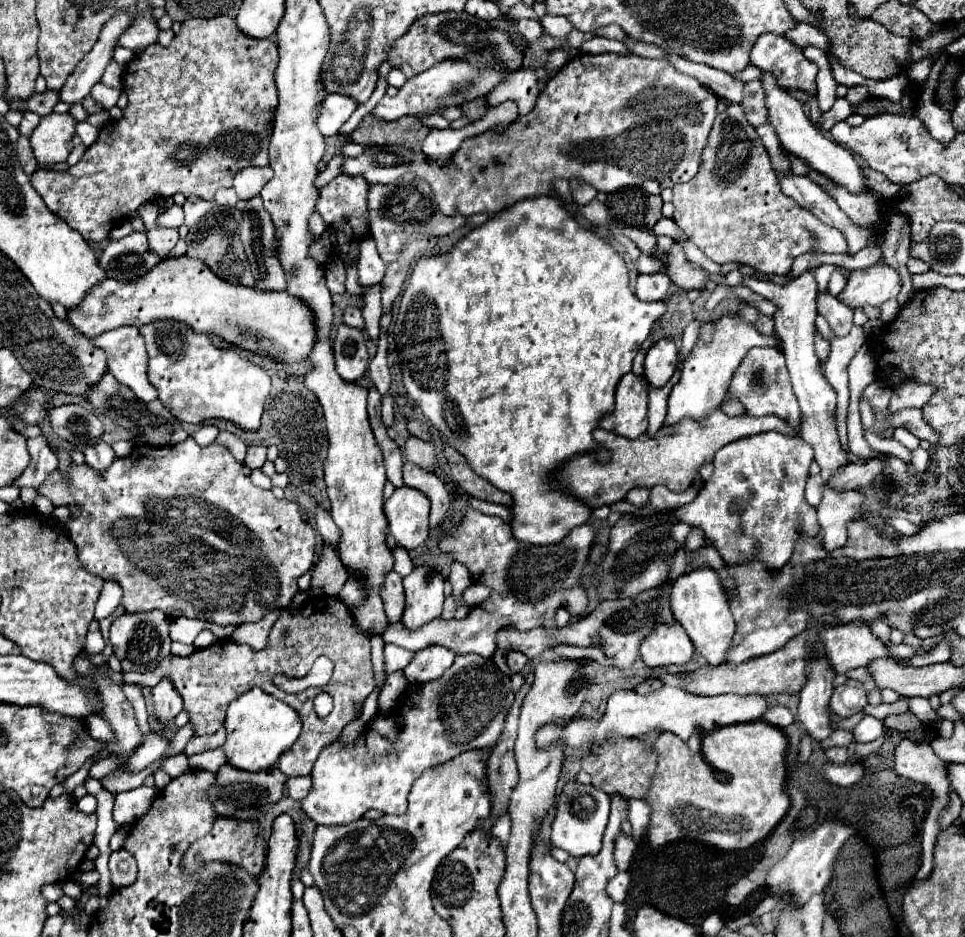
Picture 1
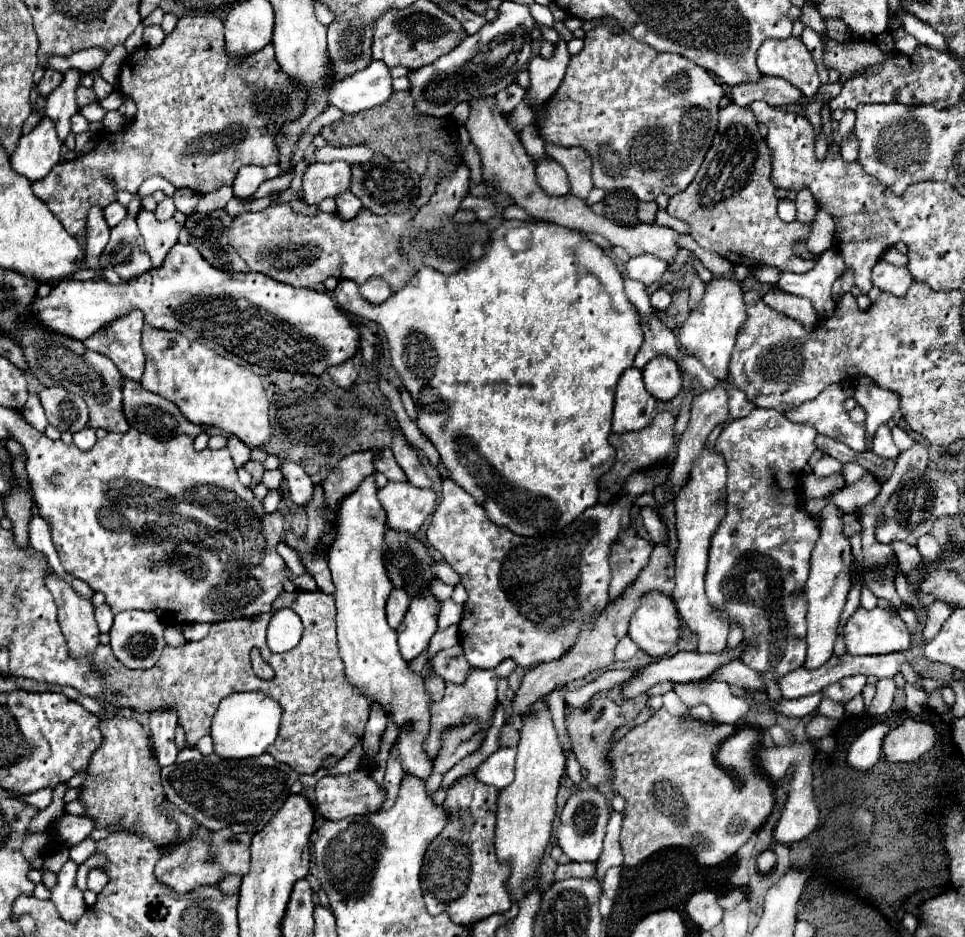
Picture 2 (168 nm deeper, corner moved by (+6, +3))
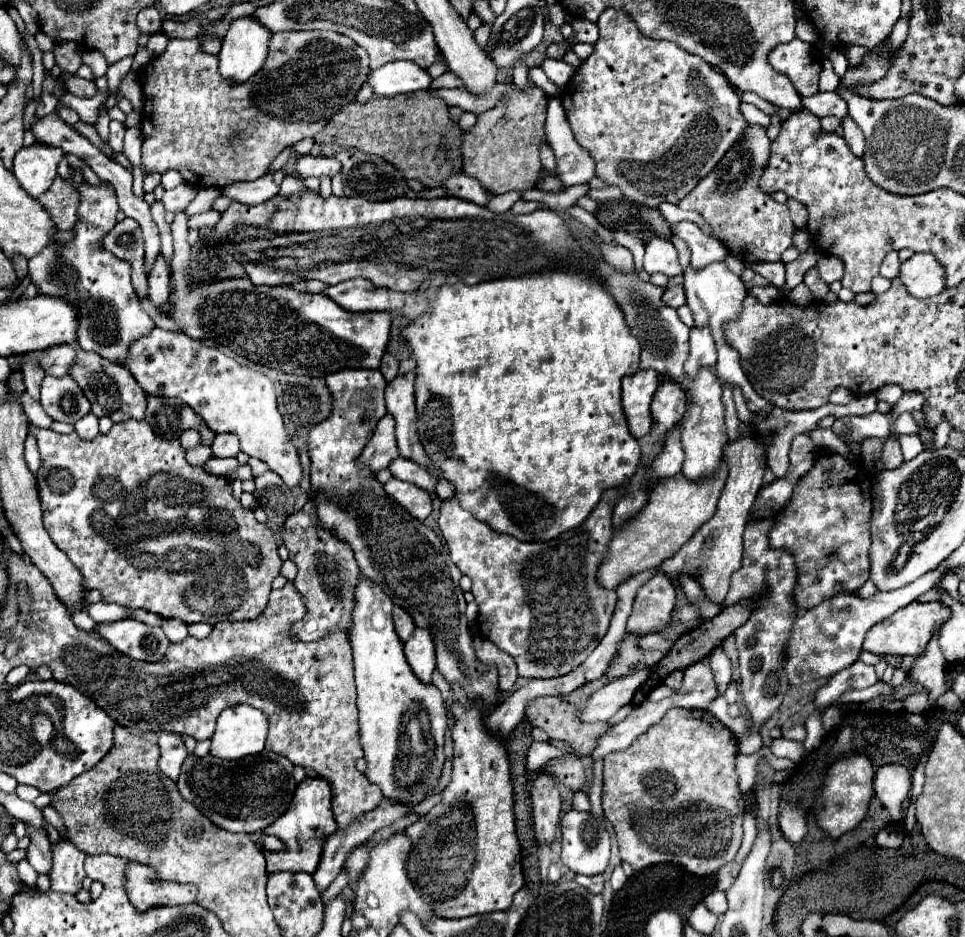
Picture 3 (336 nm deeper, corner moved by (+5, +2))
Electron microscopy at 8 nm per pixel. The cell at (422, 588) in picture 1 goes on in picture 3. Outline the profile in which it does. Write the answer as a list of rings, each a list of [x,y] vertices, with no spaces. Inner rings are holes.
[[[417,627],[413,631],[409,641],[405,643],[405,657],[417,679],[423,683],[431,683],[431,675],[435,671],[435,647],[427,629]]]

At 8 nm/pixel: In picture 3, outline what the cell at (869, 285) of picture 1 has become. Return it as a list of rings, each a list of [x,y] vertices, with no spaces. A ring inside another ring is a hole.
[[[915,253],[901,265],[899,281],[913,297],[933,297],[945,289],[945,269],[933,253]]]

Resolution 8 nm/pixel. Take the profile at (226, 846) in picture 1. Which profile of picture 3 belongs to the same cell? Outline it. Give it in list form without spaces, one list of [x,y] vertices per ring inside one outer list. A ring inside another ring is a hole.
[[[127,863],[125,879],[127,895],[137,911],[147,911],[149,907],[173,907],[193,903],[197,897],[197,887],[161,881],[151,867],[145,867],[141,863]]]

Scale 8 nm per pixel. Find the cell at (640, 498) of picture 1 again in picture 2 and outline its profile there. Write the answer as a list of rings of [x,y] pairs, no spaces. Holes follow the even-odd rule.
[[[642,506],[642,508],[640,508],[640,516],[642,516],[642,524],[644,524],[646,532],[650,534],[652,542],[654,542],[654,544],[660,542],[660,540],[662,540],[662,534],[664,534],[664,526],[662,526],[658,514],[656,514],[650,506]]]

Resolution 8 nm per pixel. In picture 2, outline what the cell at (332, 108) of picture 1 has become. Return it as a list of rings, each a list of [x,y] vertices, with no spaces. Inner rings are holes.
[[[380,60],[330,86],[330,104],[340,108],[344,114],[368,110],[386,102],[392,96],[392,78],[388,66]]]

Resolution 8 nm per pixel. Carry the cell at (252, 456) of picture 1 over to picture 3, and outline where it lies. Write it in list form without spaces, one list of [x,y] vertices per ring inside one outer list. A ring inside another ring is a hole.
[[[221,433],[215,437],[211,445],[213,457],[237,457],[239,453],[239,439],[233,433]]]

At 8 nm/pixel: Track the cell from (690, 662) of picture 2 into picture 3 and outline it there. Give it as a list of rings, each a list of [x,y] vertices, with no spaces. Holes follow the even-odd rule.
[[[641,667],[633,675],[627,675],[623,679],[613,679],[599,691],[595,691],[585,707],[581,709],[581,721],[583,723],[597,723],[611,719],[621,707],[629,705],[635,691],[641,687],[641,683],[649,677],[649,669]]]

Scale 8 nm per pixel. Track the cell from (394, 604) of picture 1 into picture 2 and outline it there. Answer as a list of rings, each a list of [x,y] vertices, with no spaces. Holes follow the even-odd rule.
[[[392,588],[390,596],[388,596],[388,602],[386,602],[386,618],[388,618],[388,624],[392,628],[398,628],[398,624],[402,622],[404,614],[408,610],[408,604],[410,604],[408,594],[404,594],[404,590]]]

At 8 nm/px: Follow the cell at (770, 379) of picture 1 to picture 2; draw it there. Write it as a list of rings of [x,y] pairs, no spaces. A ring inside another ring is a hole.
[[[836,382],[832,386],[828,386],[818,398],[812,400],[812,406],[796,406],[796,408],[788,408],[788,410],[782,410],[782,414],[790,420],[790,422],[796,422],[796,424],[806,424],[806,426],[812,426],[816,428],[818,434],[824,434],[832,440],[838,440],[846,446],[850,446],[852,450],[856,452],[862,452],[864,450],[864,424],[858,426],[854,424],[850,418],[848,418],[848,412],[844,410],[844,402],[846,398],[852,396],[852,388],[846,386],[846,382]]]

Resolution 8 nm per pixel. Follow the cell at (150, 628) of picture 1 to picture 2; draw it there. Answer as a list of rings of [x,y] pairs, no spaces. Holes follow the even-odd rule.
[[[128,610],[120,612],[114,616],[114,624],[110,628],[110,646],[114,650],[114,656],[126,666],[126,668],[152,668],[160,654],[162,648],[166,646],[164,642],[164,624],[156,614],[140,612],[140,610]]]

